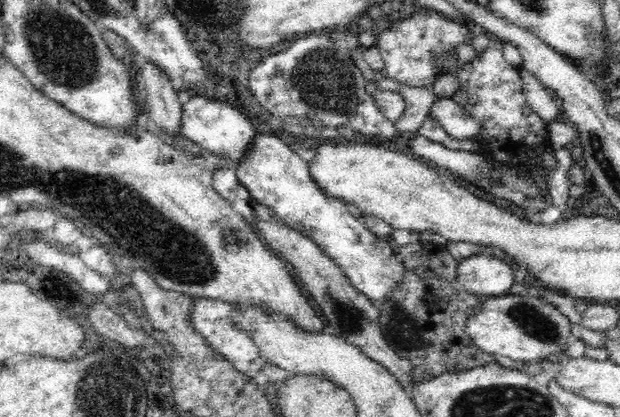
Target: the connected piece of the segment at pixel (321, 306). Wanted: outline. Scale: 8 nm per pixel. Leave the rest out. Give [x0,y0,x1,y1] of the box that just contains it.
[253,211,418,392]

